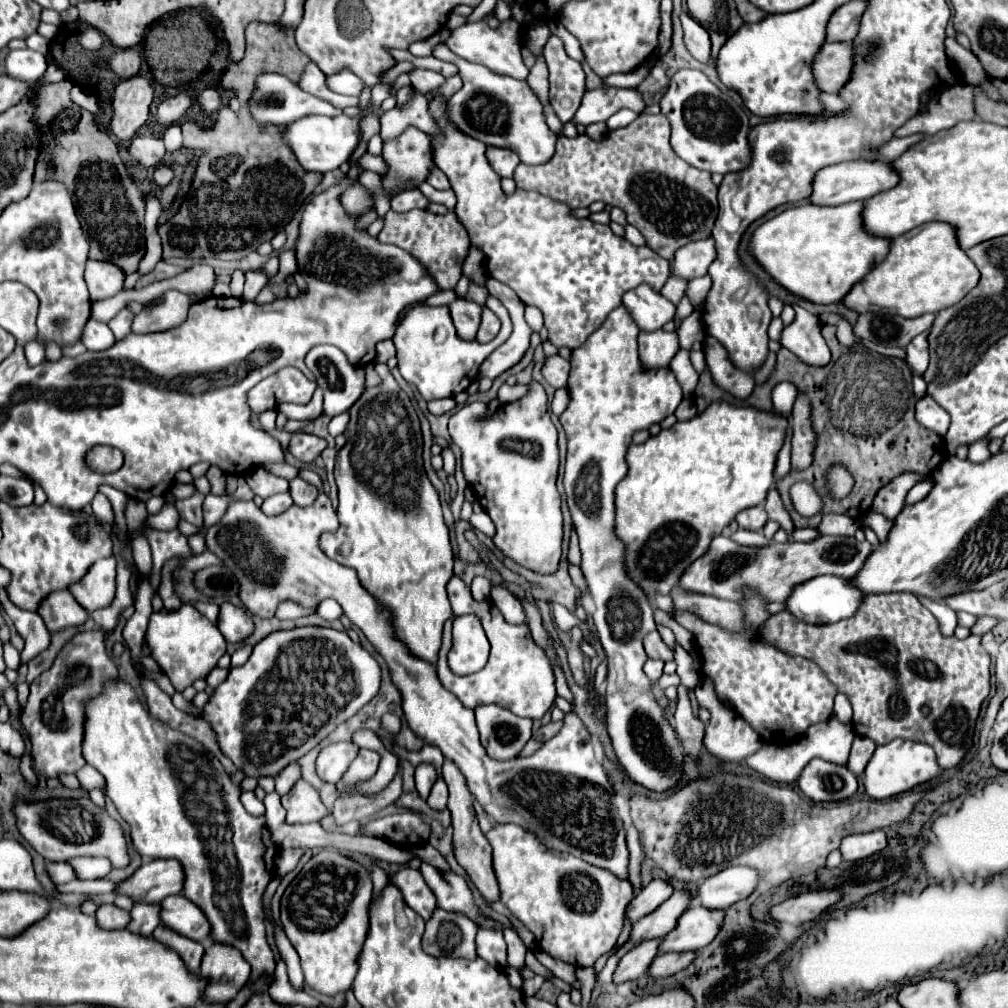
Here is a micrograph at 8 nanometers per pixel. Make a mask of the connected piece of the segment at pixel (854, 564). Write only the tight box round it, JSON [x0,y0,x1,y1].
[681,534,873,604]

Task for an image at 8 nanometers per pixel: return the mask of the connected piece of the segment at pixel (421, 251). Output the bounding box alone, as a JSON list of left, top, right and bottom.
[377,210,471,290]

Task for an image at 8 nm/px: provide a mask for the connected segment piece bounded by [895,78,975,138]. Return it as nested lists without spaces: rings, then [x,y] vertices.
[[[959,78],[959,84],[955,88],[933,96],[927,104],[927,110],[907,120],[897,129],[895,136],[903,138],[915,132],[923,132],[931,136],[939,130],[953,128],[961,120],[971,120],[975,116],[971,88],[973,84],[967,84],[963,78]]]

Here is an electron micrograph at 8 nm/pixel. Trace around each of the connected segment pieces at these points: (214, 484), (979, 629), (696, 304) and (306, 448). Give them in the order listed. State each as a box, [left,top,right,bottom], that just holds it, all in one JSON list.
[[207,466,225,494],[971,616,1001,636],[685,276,711,308],[289,432,327,462]]

